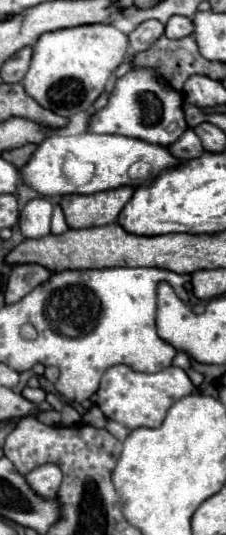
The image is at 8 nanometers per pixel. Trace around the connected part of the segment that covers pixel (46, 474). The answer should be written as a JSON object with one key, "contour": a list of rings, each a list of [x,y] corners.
{"contour":[[[45,464],[39,466],[35,470],[31,470],[25,480],[27,484],[35,490],[35,494],[39,494],[41,498],[55,498],[57,490],[61,486],[61,470],[55,464]]]}

